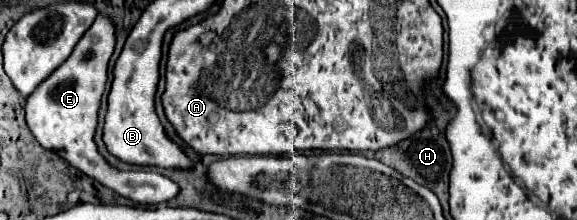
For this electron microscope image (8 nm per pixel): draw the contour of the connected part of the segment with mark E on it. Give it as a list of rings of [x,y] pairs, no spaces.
[[[97,16],[89,32],[79,40],[73,54],[65,64],[61,64],[43,84],[39,84],[37,92],[27,98],[25,120],[35,136],[35,140],[45,148],[57,152],[63,160],[67,160],[73,168],[81,170],[89,178],[99,184],[111,188],[113,192],[137,202],[137,204],[161,204],[171,200],[179,186],[163,174],[145,172],[145,170],[119,170],[111,166],[97,150],[95,130],[97,116],[101,106],[101,96],[105,92],[107,82],[107,64],[115,48],[115,28],[105,16]]]

